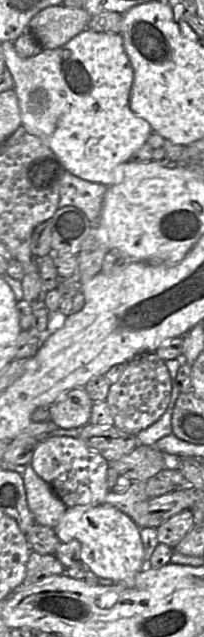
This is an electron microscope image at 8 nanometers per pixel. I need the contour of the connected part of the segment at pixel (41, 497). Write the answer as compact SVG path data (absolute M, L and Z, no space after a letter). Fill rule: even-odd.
M30 464L25 467L23 479L28 507L36 523L54 528L63 517L67 506Z

